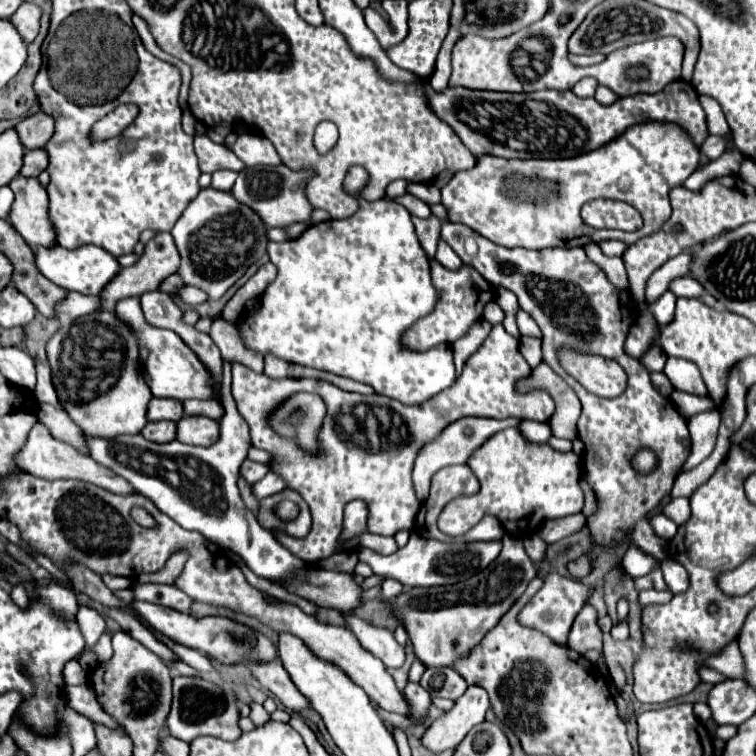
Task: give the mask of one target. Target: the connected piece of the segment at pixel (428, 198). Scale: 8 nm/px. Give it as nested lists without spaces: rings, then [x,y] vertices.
[[[408,183],[408,193],[412,193],[414,197],[422,199],[428,205],[440,203],[440,189],[432,183]]]

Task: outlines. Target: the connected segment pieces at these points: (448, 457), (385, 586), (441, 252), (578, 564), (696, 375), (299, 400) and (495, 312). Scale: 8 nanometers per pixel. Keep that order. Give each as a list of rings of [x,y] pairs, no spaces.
[[[468,417],[468,419],[460,419],[456,421],[454,425],[446,427],[440,435],[440,439],[434,439],[432,443],[428,443],[428,447],[424,447],[424,451],[420,451],[420,457],[416,457],[416,463],[414,463],[414,471],[412,471],[412,479],[414,479],[414,491],[416,491],[416,497],[418,501],[426,501],[428,499],[428,493],[430,493],[430,483],[432,483],[432,477],[442,469],[442,467],[448,467],[448,465],[456,465],[456,463],[466,463],[470,453],[480,447],[488,437],[492,437],[494,433],[506,429],[506,427],[518,427],[522,423],[522,419],[516,419],[516,417],[510,417],[510,419],[480,419],[480,417]]]
[[[387,578],[381,586],[381,596],[384,599],[391,599],[396,596],[398,596],[400,593],[402,593],[404,586],[392,579],[392,578]]]
[[[438,241],[438,251],[436,251],[436,259],[440,259],[446,267],[450,269],[456,269],[462,265],[462,259],[452,251],[452,247],[446,243],[446,241]]]
[[[580,557],[578,561],[568,563],[568,571],[570,571],[570,575],[572,575],[572,577],[582,579],[582,577],[590,571],[590,561],[588,561],[588,557]]]
[[[668,357],[664,373],[668,375],[674,389],[688,391],[688,393],[694,393],[694,395],[706,395],[706,385],[704,385],[704,381],[700,377],[700,371],[694,363],[684,361],[684,359]]]
[[[298,393],[288,403],[282,403],[272,415],[272,427],[296,441],[302,443],[304,449],[316,451],[316,431],[324,417],[324,401],[312,393]]]
[[[492,301],[492,303],[486,305],[486,309],[484,309],[484,319],[486,321],[490,321],[490,323],[502,323],[504,317],[506,317],[506,313],[504,313],[504,309],[500,309],[498,303]]]

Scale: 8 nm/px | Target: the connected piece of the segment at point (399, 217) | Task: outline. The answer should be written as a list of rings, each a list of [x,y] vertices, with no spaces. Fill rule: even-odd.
[[[362,199],[360,209],[348,219],[322,221],[310,225],[296,239],[268,243],[268,255],[278,267],[278,277],[262,293],[260,309],[252,315],[244,311],[236,321],[238,333],[250,351],[372,385],[376,393],[406,405],[420,405],[454,383],[452,345],[442,343],[426,351],[414,351],[402,341],[402,335],[418,319],[434,311],[442,295],[432,285],[428,257],[414,233],[410,213],[402,205],[392,199]]]

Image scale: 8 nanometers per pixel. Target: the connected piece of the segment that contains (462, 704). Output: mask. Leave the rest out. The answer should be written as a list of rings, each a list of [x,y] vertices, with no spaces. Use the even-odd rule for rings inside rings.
[[[468,687],[456,705],[426,729],[422,745],[436,755],[454,749],[474,725],[484,721],[488,707],[486,691],[482,687]]]

